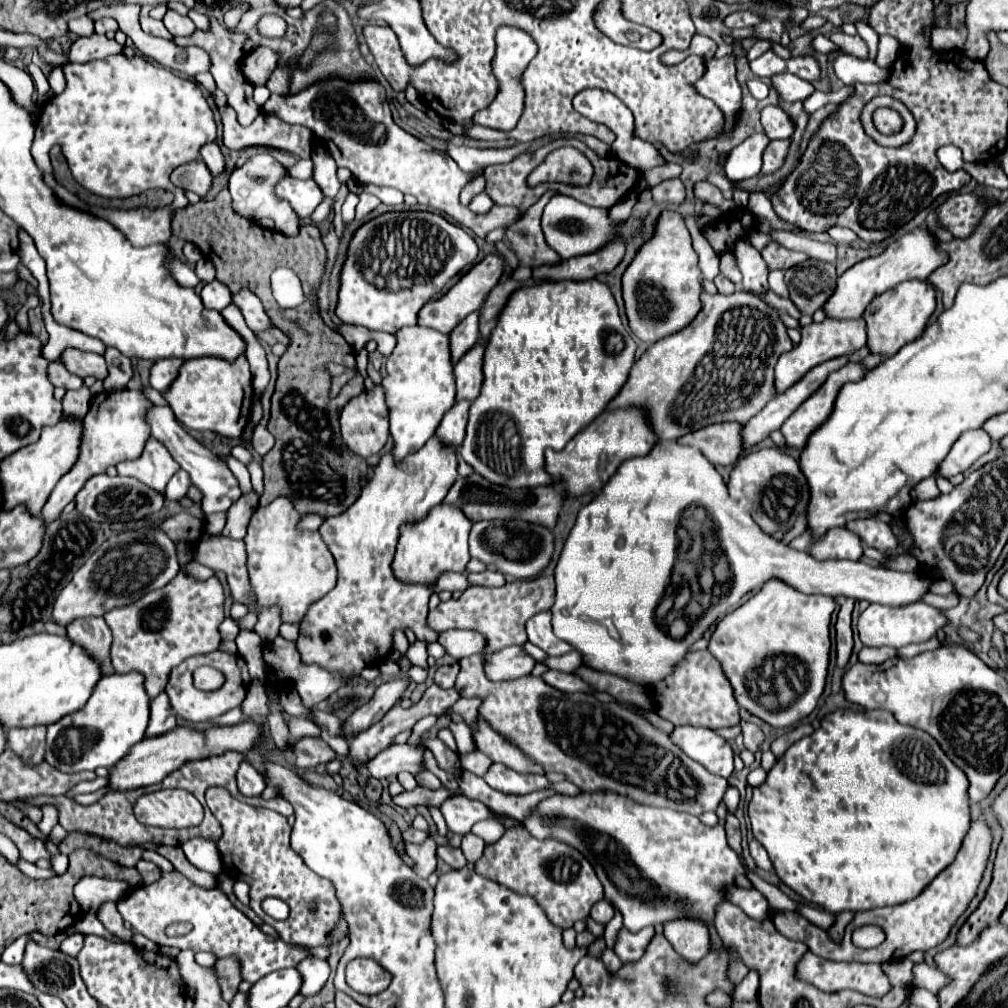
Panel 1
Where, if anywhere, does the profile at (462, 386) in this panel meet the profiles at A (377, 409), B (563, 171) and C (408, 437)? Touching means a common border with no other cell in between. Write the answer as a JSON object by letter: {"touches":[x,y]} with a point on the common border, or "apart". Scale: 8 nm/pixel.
{"A":"apart","B":"apart","C":{"touches":[455,382]}}

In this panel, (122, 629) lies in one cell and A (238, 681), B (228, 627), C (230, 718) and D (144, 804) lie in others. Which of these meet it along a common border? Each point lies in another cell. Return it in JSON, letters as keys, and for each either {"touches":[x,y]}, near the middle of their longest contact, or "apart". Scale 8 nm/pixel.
{"A":{"touches":[183,661]},"B":{"touches":[219,629]},"C":"apart","D":"apart"}

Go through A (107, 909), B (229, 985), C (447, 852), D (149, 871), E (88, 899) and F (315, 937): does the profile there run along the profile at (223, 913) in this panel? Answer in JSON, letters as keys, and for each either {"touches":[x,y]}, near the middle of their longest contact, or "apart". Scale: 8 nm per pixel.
{"A":{"touches":[118,911]},"B":{"touches":[238,961]},"C":"apart","D":{"touches":[152,880]},"E":{"touches":[123,894]},"F":{"touches":[290,943]}}

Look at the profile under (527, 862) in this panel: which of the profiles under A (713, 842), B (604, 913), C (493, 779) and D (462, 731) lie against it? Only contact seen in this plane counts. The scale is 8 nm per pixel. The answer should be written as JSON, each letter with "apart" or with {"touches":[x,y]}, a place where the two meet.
{"A":{"touches":[575,848]},"B":{"touches":[594,904]},"C":"apart","D":"apart"}

